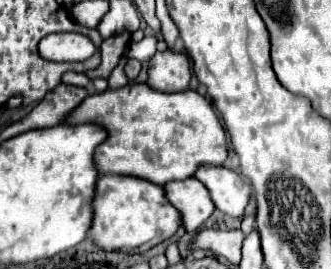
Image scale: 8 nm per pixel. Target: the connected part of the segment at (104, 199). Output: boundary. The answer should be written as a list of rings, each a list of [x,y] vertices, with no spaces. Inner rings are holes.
[[[103,175],[97,183],[97,195],[93,199],[93,225],[91,225],[91,237],[93,241],[103,247],[105,251],[125,251],[125,253],[145,253],[151,247],[159,245],[161,241],[173,237],[177,229],[181,227],[181,215],[167,203],[165,191],[161,185],[151,183],[141,177],[131,175]]]

